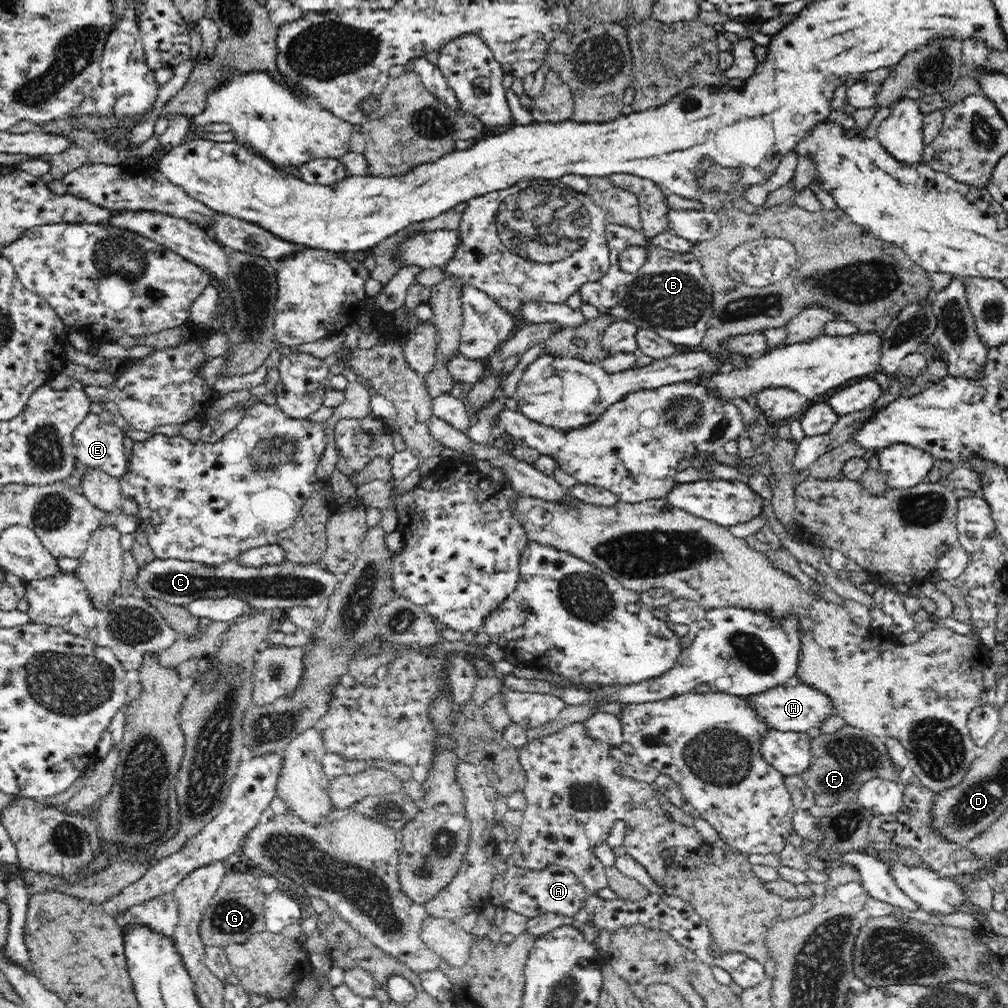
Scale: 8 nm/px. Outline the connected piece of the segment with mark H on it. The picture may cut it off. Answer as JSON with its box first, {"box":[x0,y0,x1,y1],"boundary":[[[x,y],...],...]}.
{"box":[749,684,836,733],"boundary":[[[790,684],[776,688],[774,691],[766,692],[762,696],[749,698],[759,707],[759,712],[768,718],[768,725],[781,732],[806,733],[811,728],[821,728],[830,718],[836,716],[834,699],[827,693],[810,687],[809,685]]]}

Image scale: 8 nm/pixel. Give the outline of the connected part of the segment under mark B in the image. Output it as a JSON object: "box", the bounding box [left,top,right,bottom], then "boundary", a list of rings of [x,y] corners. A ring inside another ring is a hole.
{"box":[576,224,712,346],"boundary":[[[607,224],[605,236],[610,250],[610,270],[595,283],[583,284],[576,290],[582,304],[598,308],[614,321],[624,320],[636,325],[639,330],[654,331],[670,342],[682,346],[701,344],[712,313],[712,287],[705,279],[696,256],[650,246],[646,236],[628,227]],[[630,246],[650,249],[648,260],[644,260],[638,274],[625,272],[618,264],[620,254]]]}

